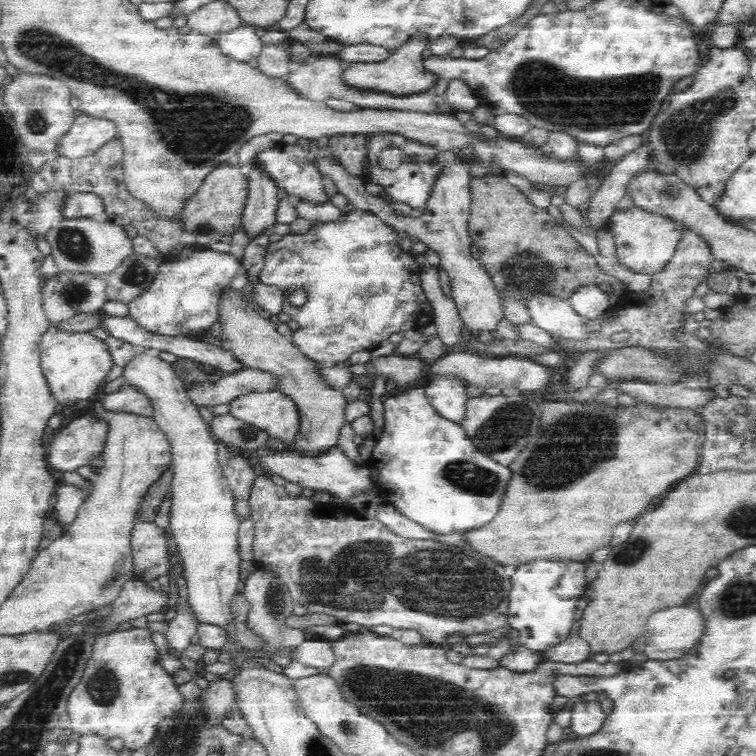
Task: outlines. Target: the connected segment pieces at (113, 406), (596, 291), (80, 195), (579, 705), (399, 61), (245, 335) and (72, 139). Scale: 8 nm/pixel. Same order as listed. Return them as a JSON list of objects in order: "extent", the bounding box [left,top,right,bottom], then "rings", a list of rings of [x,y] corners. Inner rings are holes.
[{"extent":[102,383,154,417],"rings":[[[128,383],[122,385],[118,391],[107,394],[102,402],[105,410],[125,410],[126,412],[133,412],[134,414],[147,417],[152,417],[154,412],[154,407],[150,397]]]},{"extent":[569,285,612,320],"rings":[[[596,285],[578,288],[569,298],[571,307],[583,320],[598,318],[612,306],[608,302],[609,295],[602,292]]]},{"extent":[61,192,104,219],"rings":[[[91,192],[64,193],[61,216],[66,219],[102,217],[104,208],[102,199]]]},{"extent":[571,699,607,738],"rings":[[[579,699],[571,711],[572,732],[579,738],[588,738],[602,728],[607,715],[601,710],[599,701]]]},{"extent":[340,35,437,96],"rings":[[[420,35],[413,36],[408,43],[397,48],[383,61],[374,62],[348,62],[342,70],[340,81],[342,85],[354,89],[354,91],[372,91],[374,93],[386,93],[394,96],[404,96],[424,92],[432,89],[437,82],[436,75],[426,70],[422,52],[426,49],[424,39]]]},{"extent":[219,290,348,454],"rings":[[[226,290],[219,306],[219,320],[223,323],[221,338],[230,342],[233,358],[244,368],[270,373],[276,379],[276,389],[285,394],[298,409],[298,432],[294,445],[305,454],[316,454],[336,444],[340,428],[344,426],[348,400],[336,388],[316,361],[306,357],[290,336],[278,333],[276,325],[258,311],[240,292]]]},{"extent":[53,114,117,159],"rings":[[[87,114],[79,115],[68,132],[60,138],[53,156],[81,159],[94,154],[117,135],[117,126],[111,120]]]}]

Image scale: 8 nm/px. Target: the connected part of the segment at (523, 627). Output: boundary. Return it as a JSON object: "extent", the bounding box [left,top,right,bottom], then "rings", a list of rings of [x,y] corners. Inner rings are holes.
{"extent":[506,560,589,653],"rings":[[[532,560],[520,564],[510,570],[510,592],[508,592],[508,608],[506,624],[512,628],[516,641],[528,651],[543,653],[545,650],[560,644],[569,637],[569,632],[576,624],[574,615],[576,608],[582,605],[585,589],[589,586],[584,575],[586,565],[574,560]]]}

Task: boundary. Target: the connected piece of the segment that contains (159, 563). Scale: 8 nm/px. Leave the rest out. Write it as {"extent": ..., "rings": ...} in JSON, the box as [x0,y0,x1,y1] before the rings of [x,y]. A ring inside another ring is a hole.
{"extent":[131,506,169,584],"rings":[[[139,506],[134,512],[131,553],[135,577],[153,584],[159,576],[167,574],[169,554],[165,530],[154,520],[144,520]]]}

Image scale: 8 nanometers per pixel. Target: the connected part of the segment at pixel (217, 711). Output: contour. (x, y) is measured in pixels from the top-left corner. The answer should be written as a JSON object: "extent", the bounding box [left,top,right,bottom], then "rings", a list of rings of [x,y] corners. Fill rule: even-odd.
{"extent":[204,677,235,722],"rings":[[[228,677],[210,682],[210,686],[204,690],[204,709],[208,719],[221,722],[234,707],[235,694]]]}

